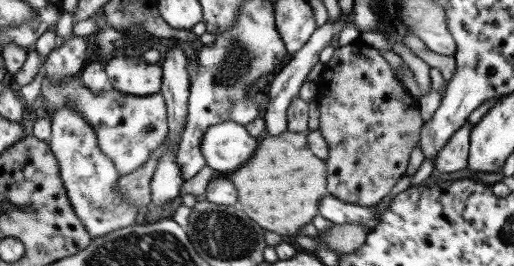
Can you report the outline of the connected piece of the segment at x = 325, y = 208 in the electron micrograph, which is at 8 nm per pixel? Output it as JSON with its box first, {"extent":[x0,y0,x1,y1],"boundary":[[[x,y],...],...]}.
{"extent":[318,194,381,231],"boundary":[[[327,194],[318,207],[319,215],[333,223],[362,223],[369,231],[378,224],[381,217],[379,212],[374,212],[374,206],[363,207],[352,203],[345,203],[334,195]]]}

